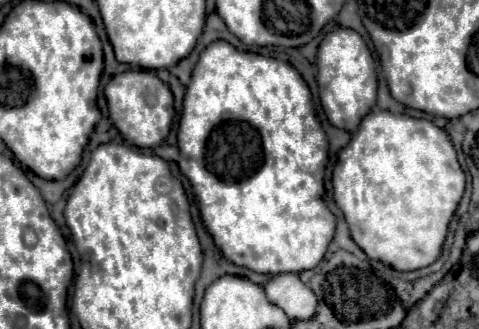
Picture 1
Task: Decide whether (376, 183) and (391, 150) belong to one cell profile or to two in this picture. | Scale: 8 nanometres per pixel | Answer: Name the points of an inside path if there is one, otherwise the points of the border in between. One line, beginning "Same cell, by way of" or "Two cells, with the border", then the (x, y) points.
Same cell, by way of (385, 167)

